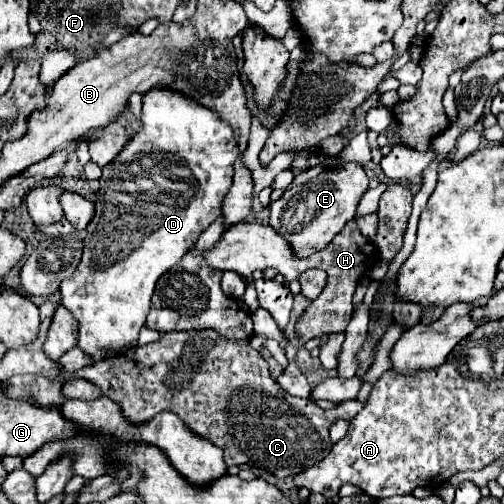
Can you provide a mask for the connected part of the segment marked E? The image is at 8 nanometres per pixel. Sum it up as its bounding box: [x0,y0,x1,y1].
[270,163,368,257]

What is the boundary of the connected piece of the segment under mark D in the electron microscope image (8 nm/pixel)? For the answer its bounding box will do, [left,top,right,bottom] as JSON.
[60,89,238,361]

